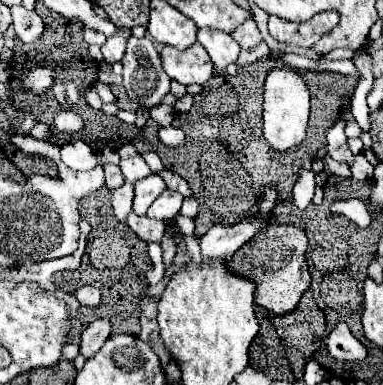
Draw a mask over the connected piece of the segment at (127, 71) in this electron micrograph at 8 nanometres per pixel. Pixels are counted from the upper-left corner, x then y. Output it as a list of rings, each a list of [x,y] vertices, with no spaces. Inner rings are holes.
[[[130,37],[122,65],[124,89],[132,101],[154,107],[170,91],[170,79],[164,75],[160,55],[150,39]]]

